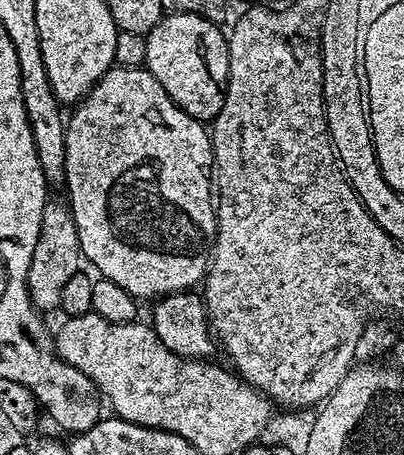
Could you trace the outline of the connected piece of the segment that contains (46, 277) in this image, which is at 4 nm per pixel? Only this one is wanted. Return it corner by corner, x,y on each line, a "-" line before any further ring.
47,201
40,216
40,236
36,240
36,252
32,252
32,264
28,268
28,292
39,312
57,311
60,307
60,294
64,292
64,284
73,274
79,273
80,251
78,248
78,233
74,217
65,201

